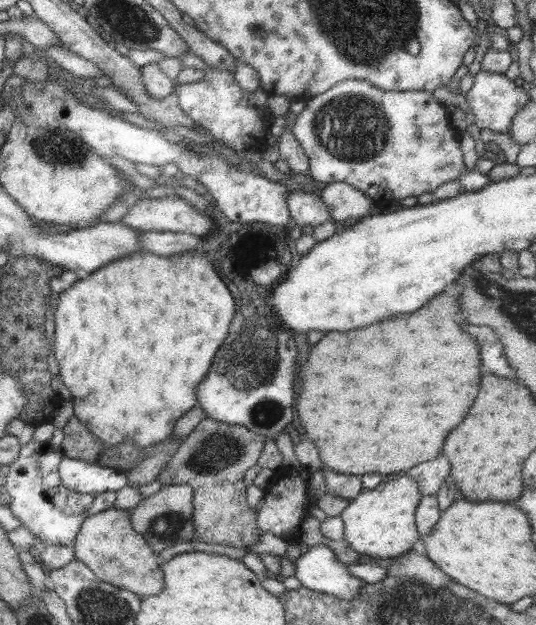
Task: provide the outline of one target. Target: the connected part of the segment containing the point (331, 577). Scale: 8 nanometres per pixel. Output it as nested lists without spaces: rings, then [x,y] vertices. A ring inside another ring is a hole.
[[[322,544],[304,547],[301,555],[293,560],[294,578],[302,587],[322,594],[350,600],[364,584],[350,575],[346,565]]]

